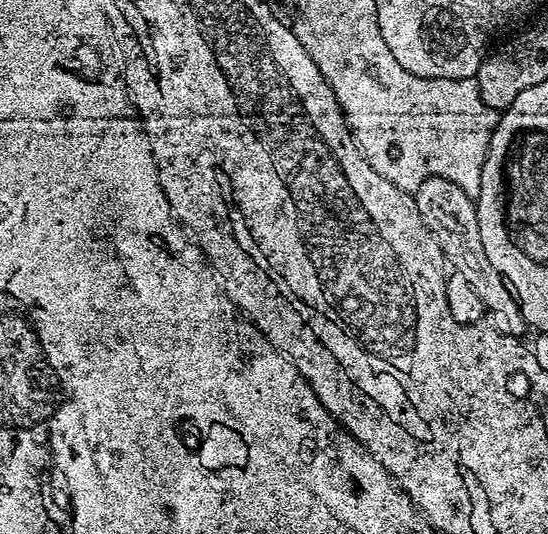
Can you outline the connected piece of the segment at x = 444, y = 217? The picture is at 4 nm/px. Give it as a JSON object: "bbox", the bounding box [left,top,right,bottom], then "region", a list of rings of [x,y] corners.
{"bbox":[414,176,528,336],"region":[[[432,176],[416,189],[420,192],[420,197],[414,197],[416,201],[420,201],[420,207],[428,213],[432,213],[438,221],[440,230],[448,235],[448,253],[455,272],[472,287],[473,291],[478,295],[479,299],[488,307],[490,307],[502,319],[503,328],[510,336],[523,336],[524,331],[527,332],[528,326],[521,305],[519,305],[513,290],[506,280],[488,261],[488,257],[484,252],[483,243],[480,236],[480,227],[478,219],[478,209],[475,200],[460,186],[454,184],[446,177]]]}

